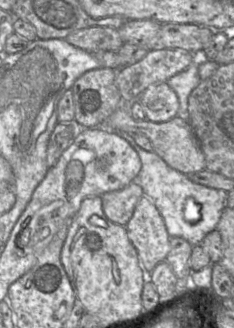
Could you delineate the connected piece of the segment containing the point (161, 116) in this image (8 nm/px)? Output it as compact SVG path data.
M167 82L147 87L139 97L146 119L152 122L166 122L178 115L179 99Z

